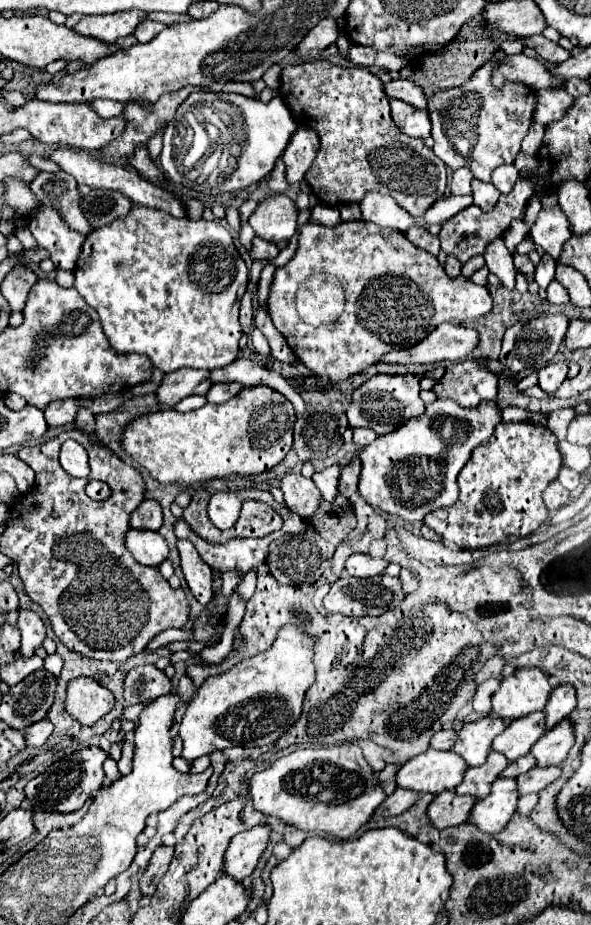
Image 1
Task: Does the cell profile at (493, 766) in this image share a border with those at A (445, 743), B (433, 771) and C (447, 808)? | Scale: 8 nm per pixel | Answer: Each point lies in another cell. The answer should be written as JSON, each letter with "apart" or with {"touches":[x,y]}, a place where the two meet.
{"A":"apart","B":{"touches":[462,779]},"C":{"touches":[466,794]}}

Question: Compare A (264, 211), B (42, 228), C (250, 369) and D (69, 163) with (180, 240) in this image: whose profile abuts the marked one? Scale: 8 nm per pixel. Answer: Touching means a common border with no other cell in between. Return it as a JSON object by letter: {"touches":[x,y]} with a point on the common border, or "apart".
{"A":"apart","B":{"touches":[79,253]},"C":{"touches":[224,366]},"D":{"touches":[160,210]}}

